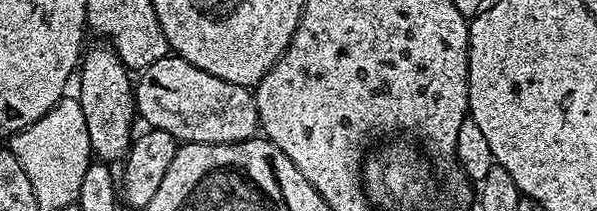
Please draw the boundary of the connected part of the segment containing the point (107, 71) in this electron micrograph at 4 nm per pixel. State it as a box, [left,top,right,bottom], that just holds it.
[78,47,138,162]

